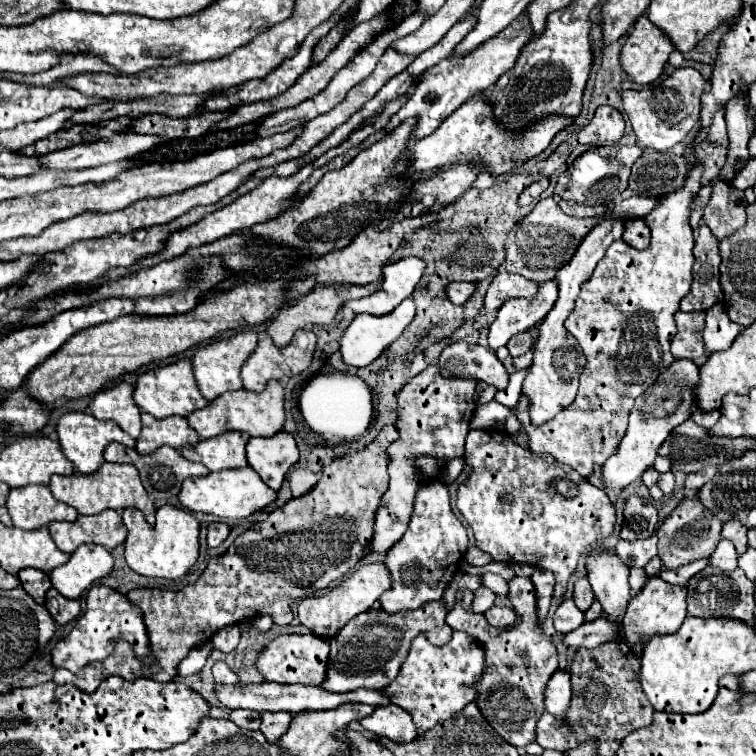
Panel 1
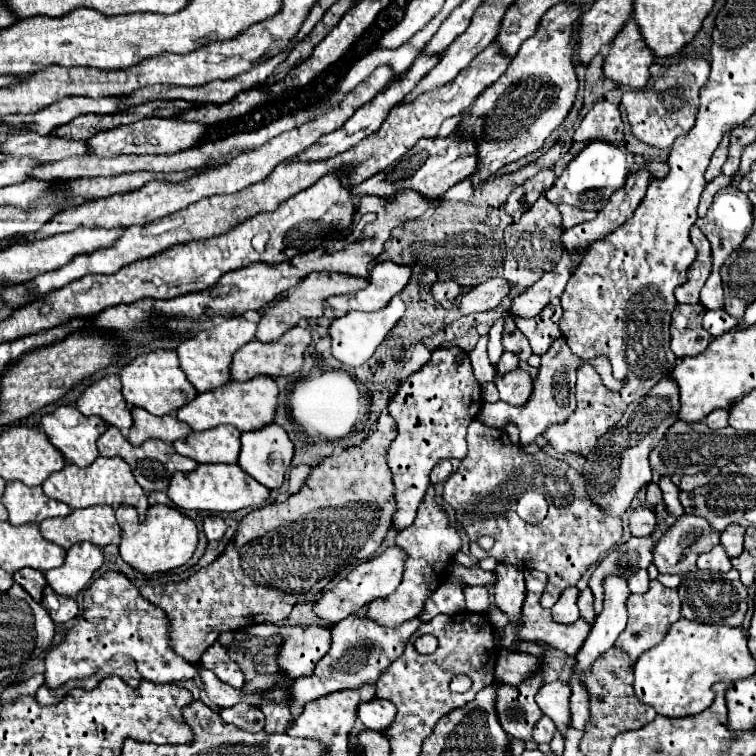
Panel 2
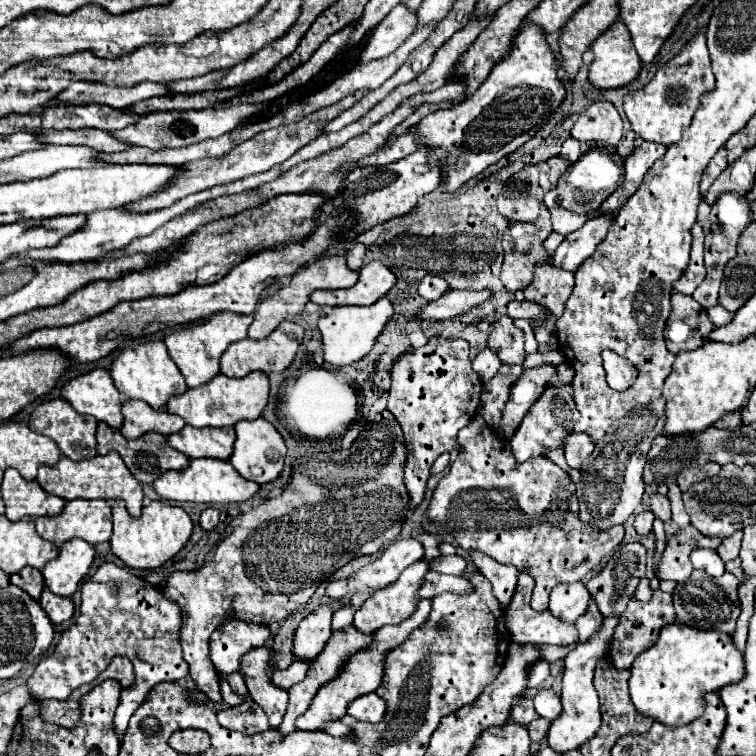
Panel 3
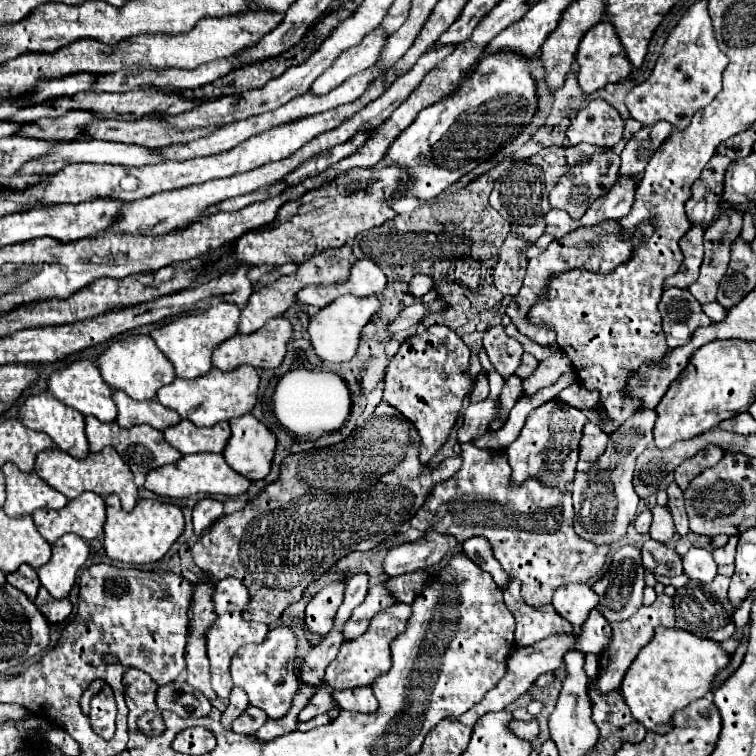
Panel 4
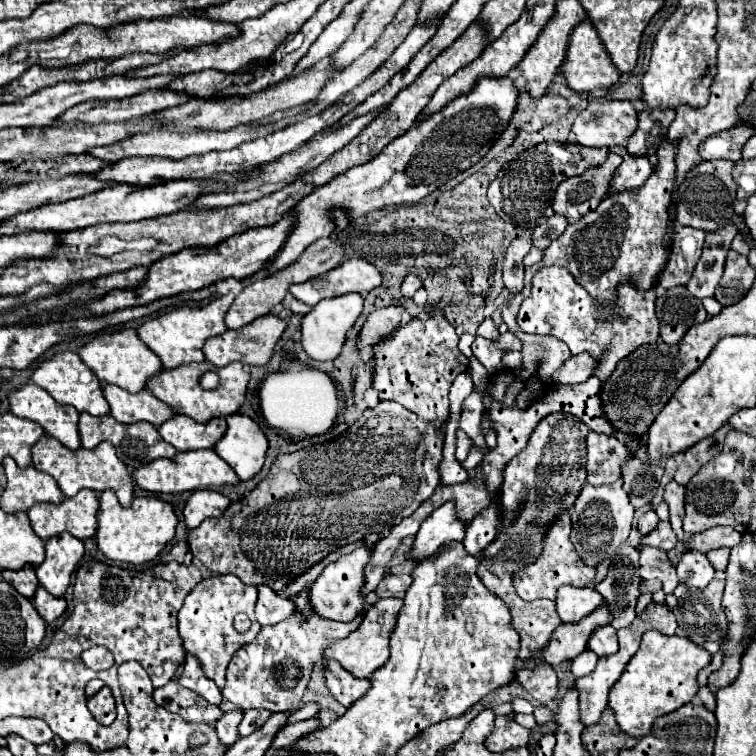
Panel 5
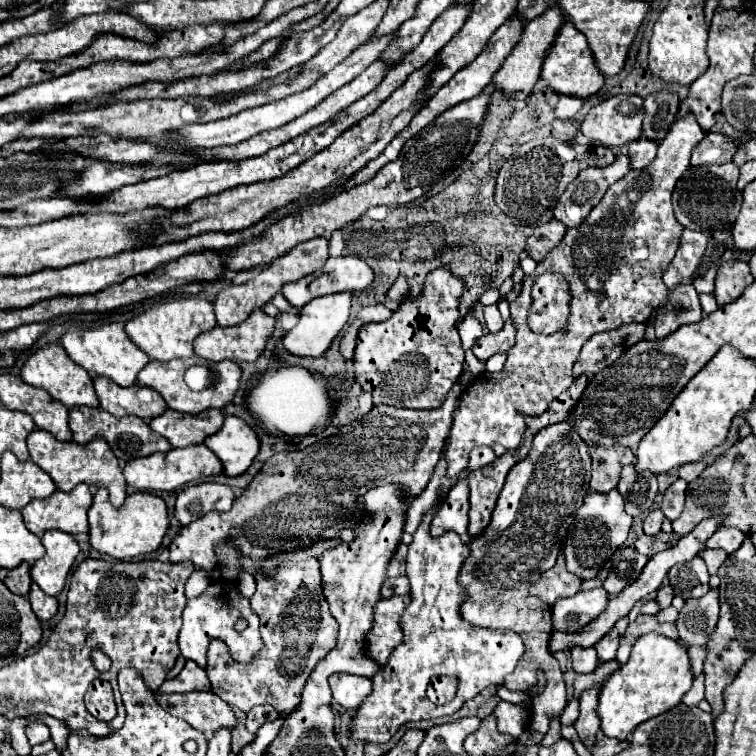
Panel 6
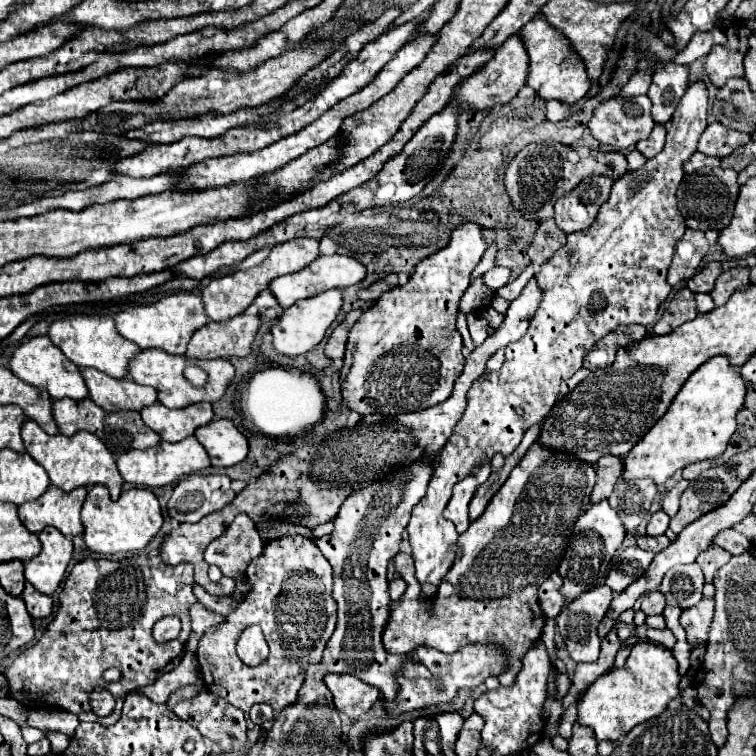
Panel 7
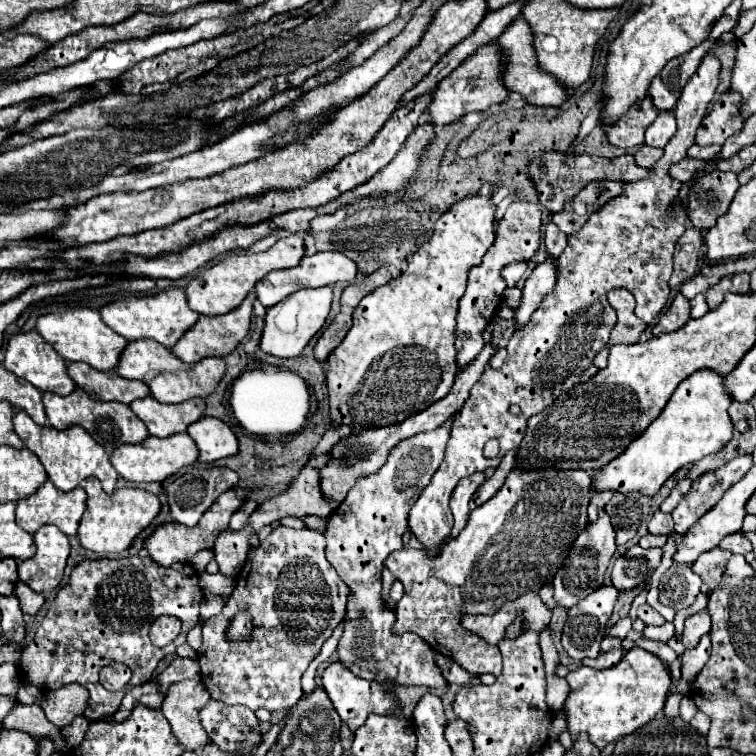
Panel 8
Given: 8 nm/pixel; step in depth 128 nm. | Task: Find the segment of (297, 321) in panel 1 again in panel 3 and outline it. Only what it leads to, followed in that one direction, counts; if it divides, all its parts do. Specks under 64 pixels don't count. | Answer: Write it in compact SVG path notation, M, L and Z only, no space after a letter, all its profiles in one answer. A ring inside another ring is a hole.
M324 256L324 258L316 260L314 264L302 268L300 272L296 272L296 276L292 276L292 284L290 286L280 288L272 298L268 298L268 300L258 304L258 308L254 312L254 322L252 322L252 328L250 328L248 336L254 338L254 340L264 338L264 336L272 334L280 326L280 322L292 320L294 316L302 314L302 310L308 304L310 294L314 290L340 290L340 288L350 288L356 282L358 282L358 272L350 270L344 264L344 256Z

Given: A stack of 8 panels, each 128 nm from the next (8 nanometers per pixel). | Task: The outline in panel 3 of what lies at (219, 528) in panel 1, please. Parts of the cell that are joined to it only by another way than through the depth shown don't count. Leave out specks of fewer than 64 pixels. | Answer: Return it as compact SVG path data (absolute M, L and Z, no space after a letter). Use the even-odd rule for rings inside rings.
M208 508L208 510L204 510L202 512L202 516L200 516L200 526L204 528L204 532L212 532L216 526L218 526L218 510L214 510L214 508Z

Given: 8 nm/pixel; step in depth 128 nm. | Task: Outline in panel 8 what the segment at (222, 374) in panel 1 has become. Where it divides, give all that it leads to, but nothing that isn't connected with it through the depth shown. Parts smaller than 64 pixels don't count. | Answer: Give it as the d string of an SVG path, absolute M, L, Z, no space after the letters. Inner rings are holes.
M170 288L160 292L158 296L128 296L118 302L112 302L104 308L100 308L102 320L120 336L124 336L128 342L150 338L160 342L166 348L174 348L174 344L184 336L186 330L190 330L200 314L196 314L186 300L186 294L182 288Z

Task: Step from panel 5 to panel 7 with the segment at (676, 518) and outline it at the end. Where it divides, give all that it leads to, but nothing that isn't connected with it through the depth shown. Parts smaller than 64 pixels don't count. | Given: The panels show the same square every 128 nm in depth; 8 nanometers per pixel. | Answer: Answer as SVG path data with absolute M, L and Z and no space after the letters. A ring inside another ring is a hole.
M680 480L668 494L666 494L666 498L664 498L664 502L662 502L662 510L668 514L668 516L674 516L676 512L678 512L678 508L680 508L680 494L688 488L688 480Z

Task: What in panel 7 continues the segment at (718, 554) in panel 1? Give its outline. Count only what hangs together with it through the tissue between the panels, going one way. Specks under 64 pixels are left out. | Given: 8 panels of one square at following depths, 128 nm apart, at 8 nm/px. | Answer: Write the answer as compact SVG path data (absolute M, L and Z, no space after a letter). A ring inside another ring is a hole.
M694 562L670 568L660 584L660 590L668 598L668 602L676 602L682 608L690 608L702 600L702 586L704 574Z

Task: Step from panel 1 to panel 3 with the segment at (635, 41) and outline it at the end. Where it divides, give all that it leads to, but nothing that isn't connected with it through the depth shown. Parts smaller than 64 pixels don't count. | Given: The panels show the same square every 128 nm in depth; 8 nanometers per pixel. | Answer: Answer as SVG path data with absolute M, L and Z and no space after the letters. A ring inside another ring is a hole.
M614 22L598 36L592 44L592 52L594 62L590 64L590 82L596 88L622 88L638 78L642 62L624 22Z

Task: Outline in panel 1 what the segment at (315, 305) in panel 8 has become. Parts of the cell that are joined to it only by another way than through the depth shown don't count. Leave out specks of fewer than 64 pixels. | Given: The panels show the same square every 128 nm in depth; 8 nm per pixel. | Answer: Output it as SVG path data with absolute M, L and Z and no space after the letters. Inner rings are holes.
M412 298L404 300L394 312L390 312L382 318L370 316L370 314L358 314L352 320L352 324L346 328L346 332L340 340L340 352L342 352L344 362L350 366L358 366L358 368L372 364L404 332L404 328L414 320L414 316L416 316L416 306L414 306Z

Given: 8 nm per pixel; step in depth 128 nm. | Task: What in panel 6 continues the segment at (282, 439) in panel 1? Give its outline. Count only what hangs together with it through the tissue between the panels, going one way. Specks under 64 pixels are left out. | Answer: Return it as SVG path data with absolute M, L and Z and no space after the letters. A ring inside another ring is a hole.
M226 416L220 432L210 436L204 444L220 458L226 476L244 474L260 450L256 432L238 416Z

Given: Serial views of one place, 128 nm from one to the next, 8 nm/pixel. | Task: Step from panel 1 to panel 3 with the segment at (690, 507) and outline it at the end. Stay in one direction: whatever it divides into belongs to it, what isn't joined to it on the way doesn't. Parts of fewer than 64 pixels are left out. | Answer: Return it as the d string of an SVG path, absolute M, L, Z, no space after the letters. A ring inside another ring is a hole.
M692 524L680 528L672 538L666 540L666 548L658 562L656 576L660 580L674 580L684 582L692 574L690 564L690 550L694 548L718 548L720 538L710 538L700 534Z

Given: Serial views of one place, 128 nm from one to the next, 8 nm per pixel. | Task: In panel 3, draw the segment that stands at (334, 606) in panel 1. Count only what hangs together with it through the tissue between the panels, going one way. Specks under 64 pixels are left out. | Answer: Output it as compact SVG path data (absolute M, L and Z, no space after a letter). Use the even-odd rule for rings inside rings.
M412 538L396 540L382 552L382 556L378 560L366 564L356 574L328 582L326 596L330 600L338 602L342 598L350 598L352 594L358 594L358 592L372 594L380 588L386 588L388 584L394 584L398 580L400 572L406 566L420 560L420 556L424 554L422 550L424 548L418 540L412 540Z

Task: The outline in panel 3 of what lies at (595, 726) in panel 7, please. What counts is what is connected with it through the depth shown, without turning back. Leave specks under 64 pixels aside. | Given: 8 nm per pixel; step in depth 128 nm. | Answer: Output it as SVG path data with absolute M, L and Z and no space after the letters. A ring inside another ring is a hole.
M674 622L662 628L658 642L644 650L632 664L632 676L630 676L630 698L634 706L644 712L646 716L652 716L654 720L666 724L666 726L684 726L692 720L696 720L704 712L704 694L718 692L722 686L738 682L744 678L744 656L738 652L738 648L732 642L730 634L724 634L720 630L698 630L682 622Z

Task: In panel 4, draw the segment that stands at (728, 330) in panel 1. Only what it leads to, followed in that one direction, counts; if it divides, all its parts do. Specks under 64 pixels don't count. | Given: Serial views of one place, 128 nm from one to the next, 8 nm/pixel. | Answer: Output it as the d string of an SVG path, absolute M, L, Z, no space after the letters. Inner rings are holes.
M718 302L704 304L702 308L704 308L704 312L710 316L710 320L712 320L712 322L720 322L720 320L724 320L724 318L726 318L726 310L724 310Z

